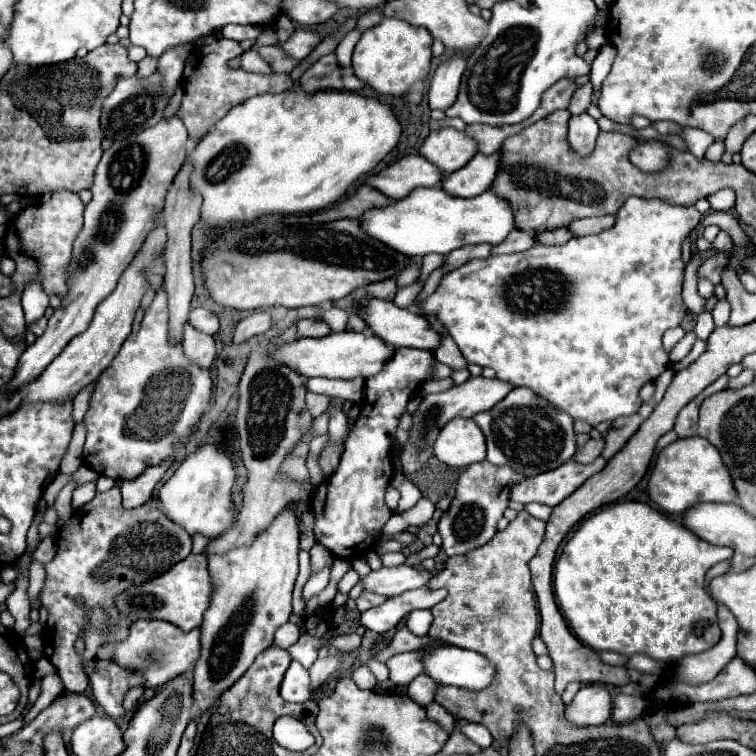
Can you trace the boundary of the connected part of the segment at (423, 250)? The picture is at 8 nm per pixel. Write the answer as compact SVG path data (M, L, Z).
M440 187L414 189L406 199L392 201L386 207L372 207L358 221L362 223L362 229L366 229L366 235L386 243L386 247L394 247L394 251L406 257L450 253L458 247L478 243L498 245L514 229L510 205L494 193L484 191L464 199L446 195Z

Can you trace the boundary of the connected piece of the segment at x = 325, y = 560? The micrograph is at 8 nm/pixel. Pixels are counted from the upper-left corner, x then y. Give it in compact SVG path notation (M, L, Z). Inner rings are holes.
M316 543L312 549L310 549L310 573L318 573L322 571L324 567L332 565L332 557L330 557L330 551L326 551L326 547L322 547L320 543Z

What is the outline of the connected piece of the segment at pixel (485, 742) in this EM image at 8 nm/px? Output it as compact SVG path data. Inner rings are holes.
M467 722L466 727L464 727L464 735L468 739L472 739L474 743L478 743L482 749L490 747L492 745L492 735L490 731L480 723Z

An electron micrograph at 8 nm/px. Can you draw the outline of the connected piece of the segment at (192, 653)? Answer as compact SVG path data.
M138 619L130 627L130 635L122 643L108 643L102 645L98 651L98 659L112 659L124 667L132 667L138 673L144 673L146 685L144 687L162 687L170 679L190 673L200 657L200 629L194 629L190 633L184 633L180 627L174 627L174 623L166 623L160 619Z

